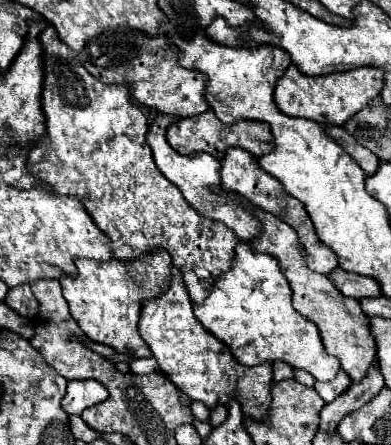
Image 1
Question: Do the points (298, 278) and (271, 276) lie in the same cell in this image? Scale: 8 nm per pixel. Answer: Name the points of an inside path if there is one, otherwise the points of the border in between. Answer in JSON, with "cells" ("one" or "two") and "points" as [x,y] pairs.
{"cells":"two","points":[[249,244],[252,251],[269,254],[279,263],[279,268],[289,281],[289,286],[293,291],[293,308],[305,317]]}

